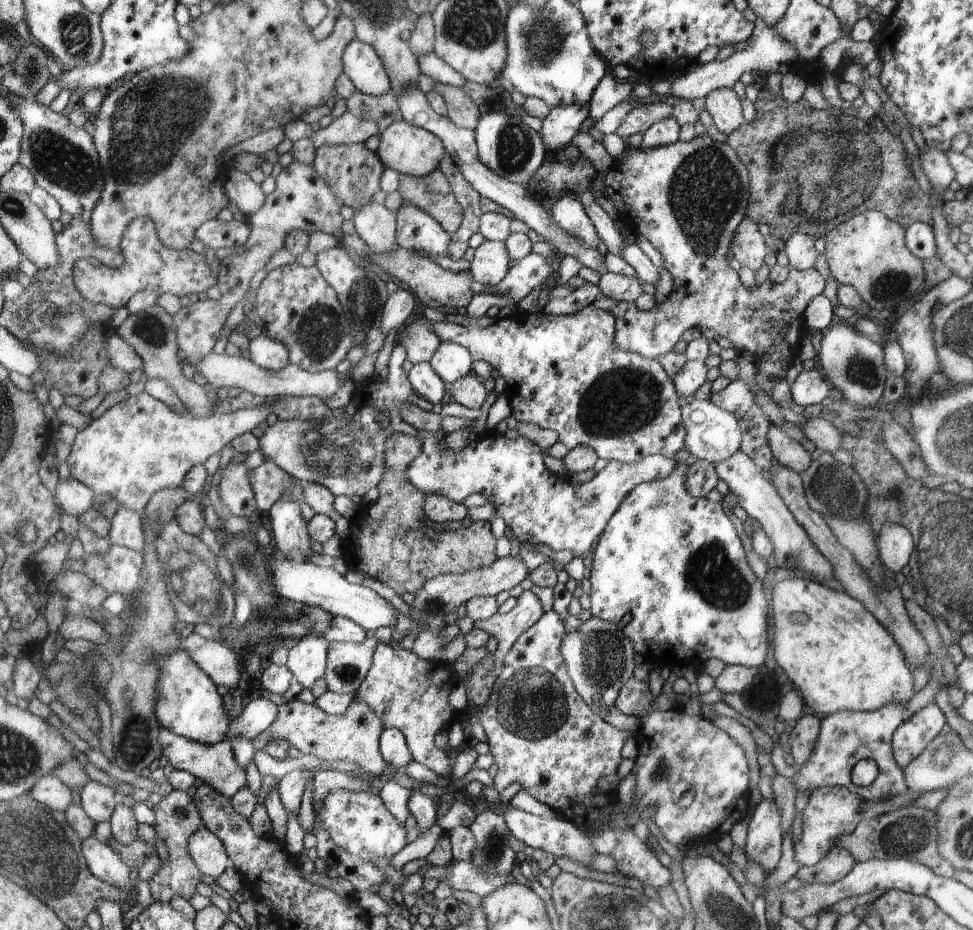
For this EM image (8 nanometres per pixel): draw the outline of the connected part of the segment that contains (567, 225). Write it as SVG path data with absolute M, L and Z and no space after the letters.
M572 193L557 196L558 200L552 206L551 216L563 231L582 241L590 248L597 249L600 237L584 205Z

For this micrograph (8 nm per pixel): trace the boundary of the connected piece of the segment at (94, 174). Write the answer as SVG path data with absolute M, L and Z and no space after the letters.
M10 92L9 98L15 104L20 118L23 119L24 126L22 156L20 156L18 164L25 166L32 173L32 176L35 176L35 183L38 187L48 191L50 196L58 201L62 212L68 212L73 217L80 217L84 212L94 210L95 206L98 205L105 185L105 174L99 159L97 144L92 142L92 136L85 129L82 130L82 128L72 126L66 116L60 116L60 113L43 104L36 103L34 99L20 98Z

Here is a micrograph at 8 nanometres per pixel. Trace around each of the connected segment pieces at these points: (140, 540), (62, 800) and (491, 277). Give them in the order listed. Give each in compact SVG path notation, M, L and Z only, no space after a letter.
M120 506L109 521L111 530L107 540L110 544L128 547L140 553L143 551L147 544L141 513Z
M52 774L43 776L42 780L30 790L29 795L36 802L56 812L64 813L72 804L72 791Z
M484 241L475 248L469 271L474 281L488 287L496 286L510 270L510 257L502 241Z

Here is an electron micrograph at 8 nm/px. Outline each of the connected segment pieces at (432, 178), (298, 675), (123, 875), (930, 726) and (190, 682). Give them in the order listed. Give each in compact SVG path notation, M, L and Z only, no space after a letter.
M438 168L424 177L401 175L398 192L403 204L408 202L435 218L440 226L452 234L463 220L463 208L452 192L446 175Z
M312 633L289 644L286 665L304 689L310 689L324 676L328 649L329 642L322 635Z
M92 836L82 842L84 858L92 874L112 886L130 891L133 889L130 879L130 869L120 855L106 845L106 842L98 841Z
M938 704L929 705L912 715L895 732L891 742L895 761L901 768L908 766L939 736L947 717Z
M178 649L172 656L160 657L156 666L160 669L159 694L155 704L155 714L159 723L166 730L196 742L215 745L227 738L228 729L231 724L231 712L223 701L223 695L218 691L218 685L208 675L202 672L202 668L194 662L193 658L184 650Z

